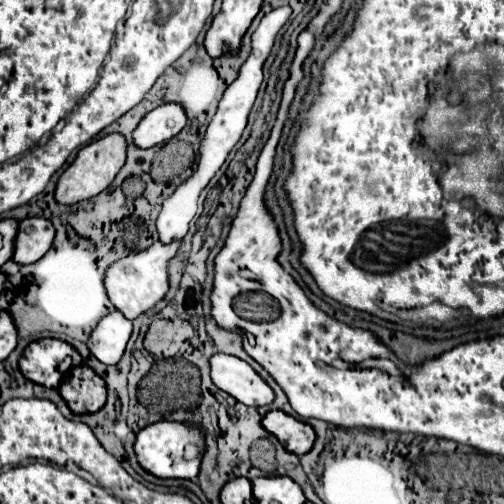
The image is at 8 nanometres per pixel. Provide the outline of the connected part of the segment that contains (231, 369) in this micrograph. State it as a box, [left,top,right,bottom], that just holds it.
[210,354,274,406]

